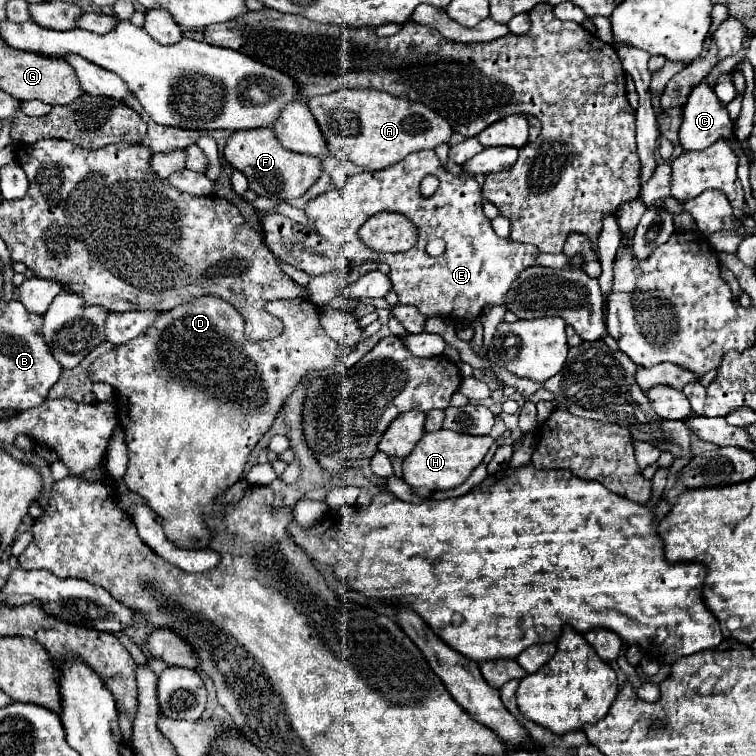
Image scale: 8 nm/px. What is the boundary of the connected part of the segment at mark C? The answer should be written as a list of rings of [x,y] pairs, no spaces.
[[[701,81],[683,107],[683,123],[679,127],[677,143],[683,151],[703,151],[721,137],[735,137],[731,119],[713,89]]]

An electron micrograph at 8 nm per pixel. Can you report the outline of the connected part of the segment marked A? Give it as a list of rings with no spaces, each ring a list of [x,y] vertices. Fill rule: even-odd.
[[[345,89],[329,95],[309,97],[307,105],[317,119],[331,151],[339,159],[349,159],[367,171],[391,167],[415,151],[435,149],[441,143],[449,143],[453,135],[453,127],[427,105],[379,91]],[[413,105],[419,105],[419,111],[413,111]]]

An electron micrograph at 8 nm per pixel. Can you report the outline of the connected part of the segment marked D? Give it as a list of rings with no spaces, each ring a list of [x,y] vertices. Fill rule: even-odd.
[[[205,295],[199,299],[191,299],[185,301],[181,305],[177,305],[171,311],[161,313],[155,323],[143,333],[139,335],[135,341],[125,343],[121,347],[111,349],[109,353],[97,357],[89,369],[89,377],[93,383],[109,383],[115,389],[115,407],[117,407],[117,417],[119,417],[119,427],[125,431],[125,443],[127,443],[127,453],[129,453],[129,463],[127,463],[127,471],[123,475],[123,481],[127,485],[129,491],[139,493],[141,497],[147,499],[147,505],[157,511],[165,521],[163,521],[163,529],[167,539],[171,539],[177,547],[181,549],[205,549],[209,545],[209,529],[203,523],[203,515],[207,513],[221,513],[223,505],[215,505],[215,497],[221,495],[229,485],[233,485],[235,481],[241,479],[243,469],[245,469],[245,461],[251,453],[251,449],[257,445],[257,441],[263,437],[263,433],[267,433],[273,425],[275,415],[281,411],[285,399],[293,393],[295,385],[299,383],[299,379],[315,369],[325,369],[331,367],[339,361],[339,343],[333,341],[321,327],[321,311],[317,305],[313,305],[311,301],[303,301],[303,299],[281,299],[281,301],[269,301],[265,305],[267,313],[271,313],[273,317],[279,317],[283,321],[284,330],[281,335],[269,339],[269,341],[259,341],[259,343],[249,343],[245,337],[245,321],[239,315],[239,311],[235,311],[235,307],[231,307],[231,303],[213,297],[213,295]]]

